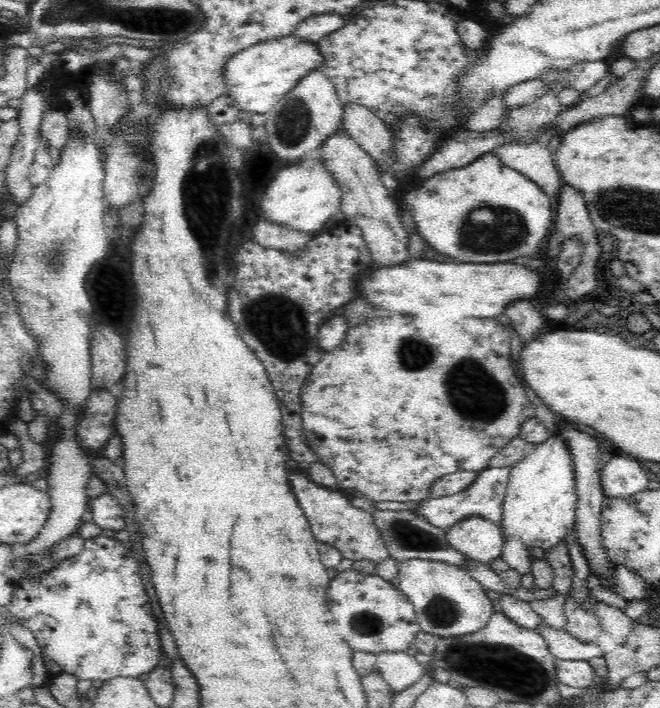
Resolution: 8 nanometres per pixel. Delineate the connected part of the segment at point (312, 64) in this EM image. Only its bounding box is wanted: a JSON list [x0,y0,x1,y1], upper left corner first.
[222,35,325,117]

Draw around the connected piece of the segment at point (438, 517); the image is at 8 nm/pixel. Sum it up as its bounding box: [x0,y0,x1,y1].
[408,464,510,530]

